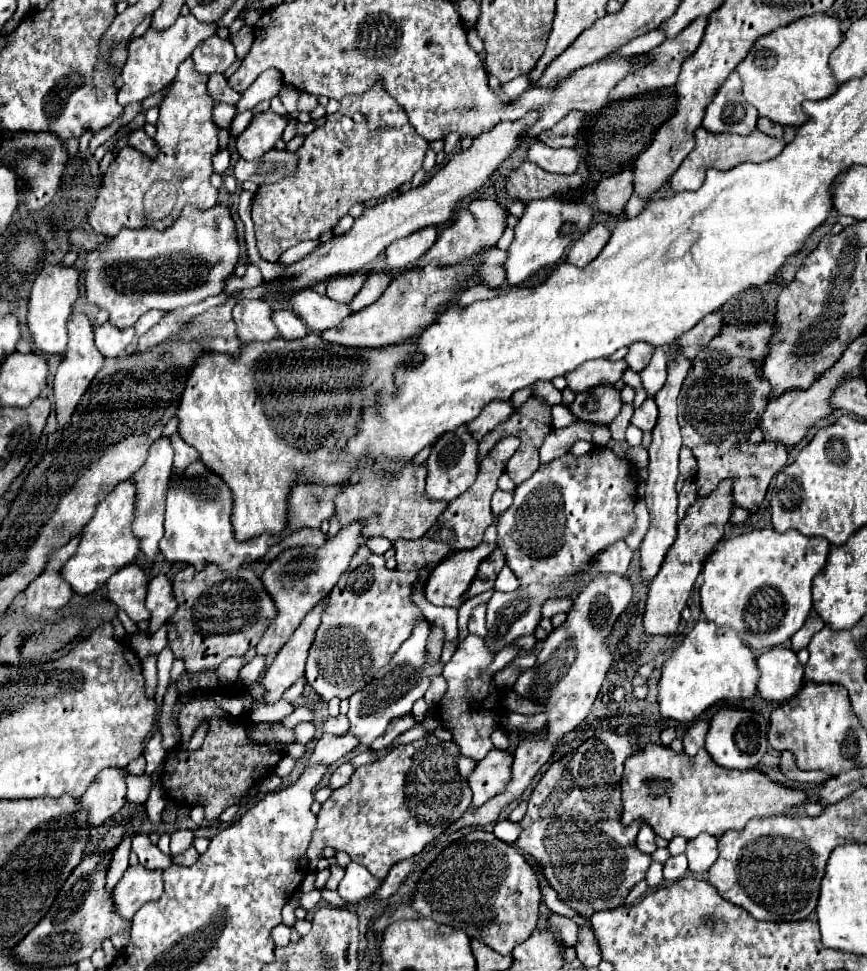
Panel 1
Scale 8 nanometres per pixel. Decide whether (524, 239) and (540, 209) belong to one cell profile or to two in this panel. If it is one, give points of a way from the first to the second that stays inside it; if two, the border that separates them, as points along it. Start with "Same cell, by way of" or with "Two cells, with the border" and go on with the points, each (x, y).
Same cell, by way of (529, 224)

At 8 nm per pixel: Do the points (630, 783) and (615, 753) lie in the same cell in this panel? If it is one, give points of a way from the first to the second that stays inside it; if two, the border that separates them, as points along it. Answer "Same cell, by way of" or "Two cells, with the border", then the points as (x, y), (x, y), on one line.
Two cells, with the border (640, 748), (637, 754), (631, 756), (624, 763), (624, 772), (621, 778), (621, 790), (623, 801), (623, 811), (621, 816), (623, 822)

